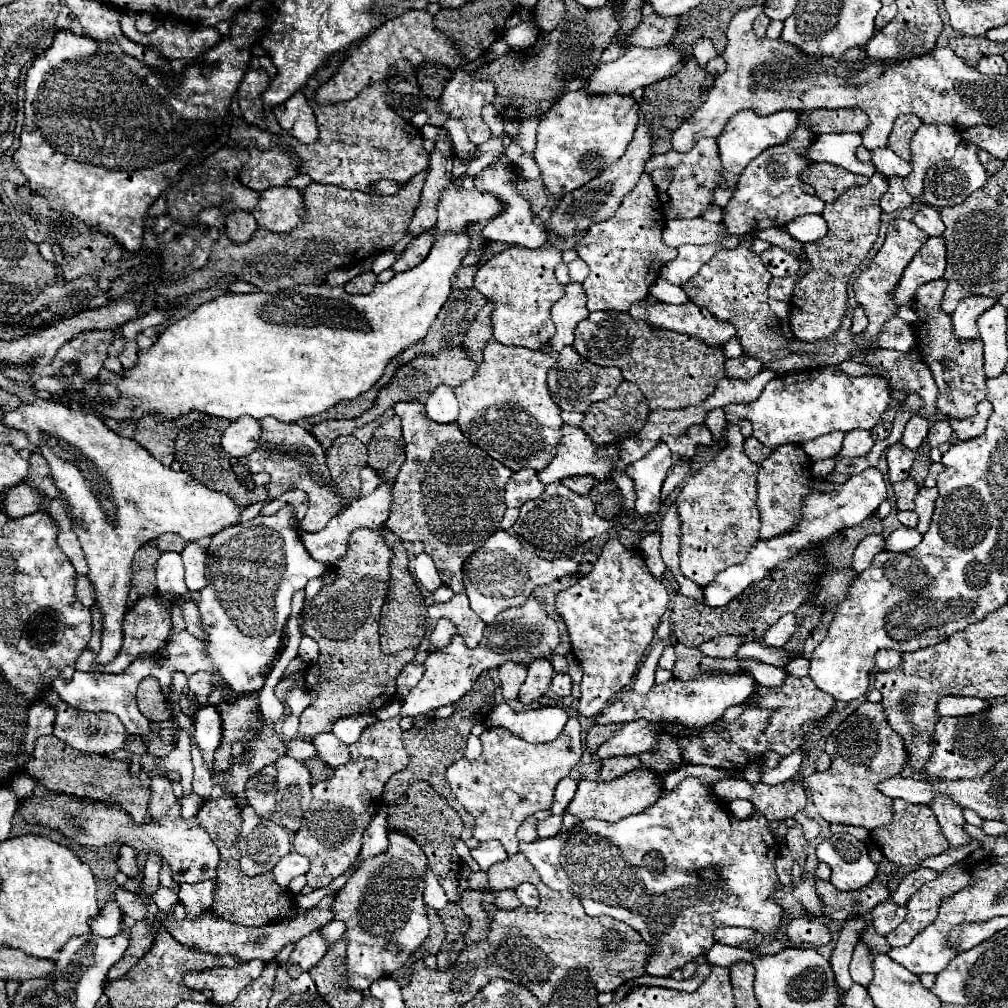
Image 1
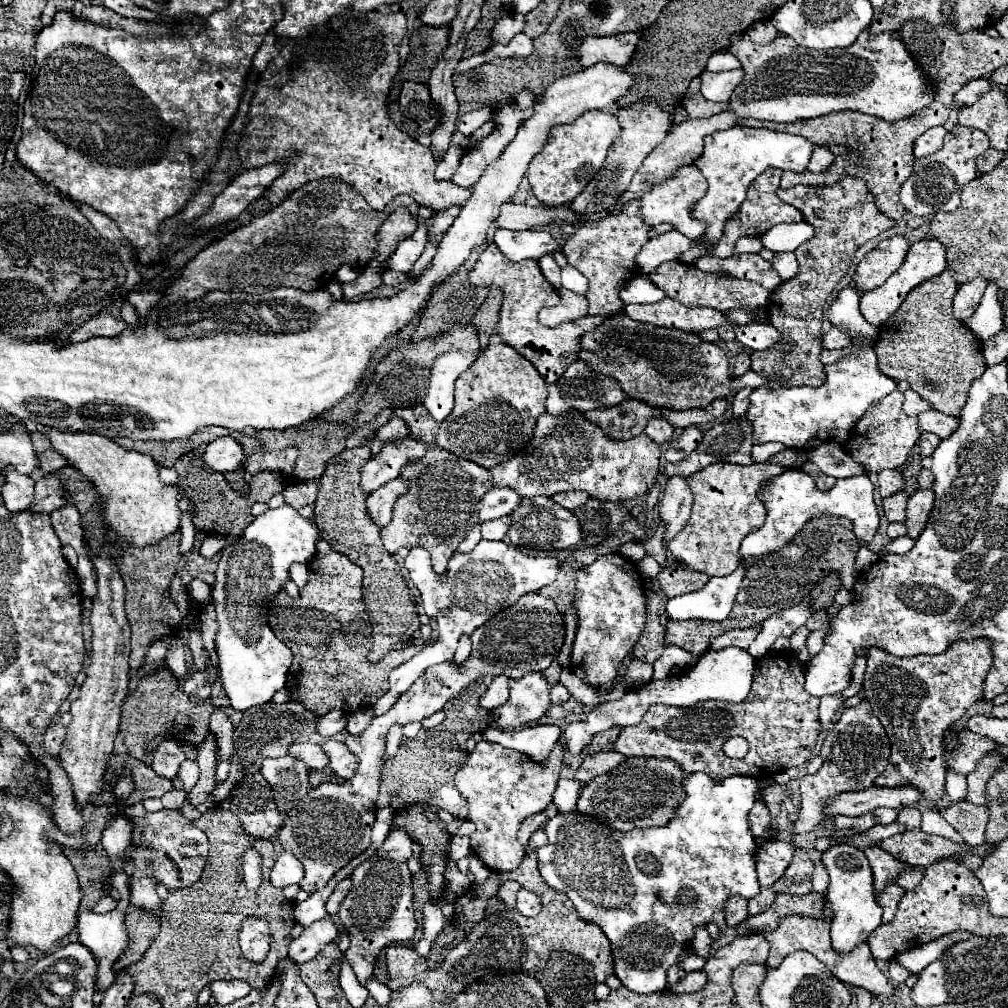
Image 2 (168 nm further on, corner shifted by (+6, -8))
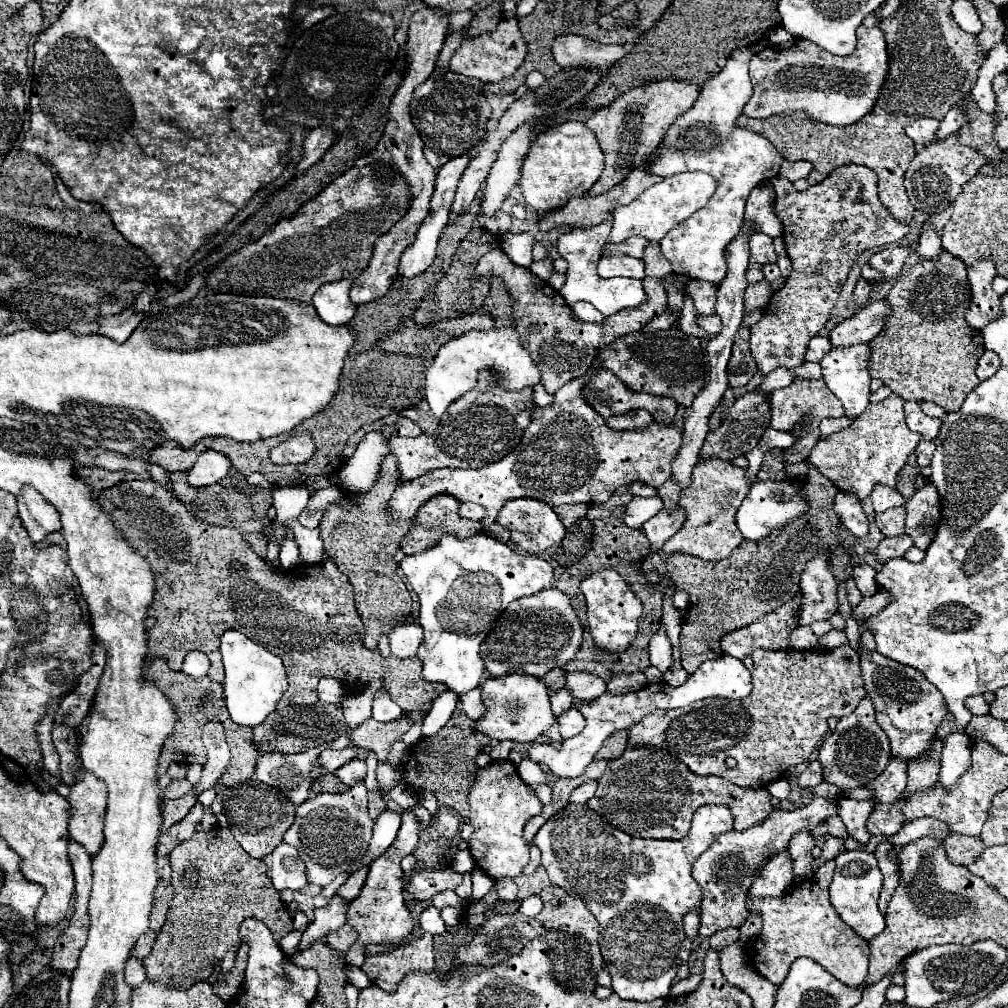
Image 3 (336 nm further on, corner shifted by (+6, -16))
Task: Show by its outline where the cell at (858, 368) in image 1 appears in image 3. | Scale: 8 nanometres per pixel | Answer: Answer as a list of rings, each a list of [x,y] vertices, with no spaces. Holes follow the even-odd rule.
[[[942,250],[936,260],[920,260],[890,288],[886,302],[890,314],[882,332],[868,342],[870,376],[880,378],[904,400],[936,402],[946,412],[962,406],[962,400],[980,380],[974,374],[978,356],[984,352],[982,332],[968,326],[964,314],[972,302],[966,264]]]

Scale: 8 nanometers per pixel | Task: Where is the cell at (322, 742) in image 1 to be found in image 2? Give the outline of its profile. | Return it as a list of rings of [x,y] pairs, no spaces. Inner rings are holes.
[[[326,740],[322,744],[322,752],[328,756],[328,766],[338,774],[340,778],[350,778],[356,772],[358,760],[356,756],[346,748],[346,744],[336,742],[336,740]]]

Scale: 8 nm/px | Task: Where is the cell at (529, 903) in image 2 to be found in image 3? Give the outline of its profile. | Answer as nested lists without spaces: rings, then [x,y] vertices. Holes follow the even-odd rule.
[[[530,896],[520,902],[520,912],[524,916],[538,916],[540,910],[542,910],[542,900],[538,896]]]

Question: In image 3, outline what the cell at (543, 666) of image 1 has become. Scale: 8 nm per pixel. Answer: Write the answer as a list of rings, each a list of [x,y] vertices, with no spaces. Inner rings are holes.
[[[520,674],[488,678],[480,686],[480,690],[482,690],[482,702],[486,706],[486,712],[476,720],[474,728],[476,732],[482,732],[492,740],[512,740],[522,744],[534,742],[556,722],[556,716],[552,714],[550,708],[548,690],[540,678],[520,676]]]

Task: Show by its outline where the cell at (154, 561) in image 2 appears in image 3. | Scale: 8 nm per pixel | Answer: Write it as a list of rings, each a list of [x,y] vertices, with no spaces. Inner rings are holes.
[[[140,476],[140,478],[124,480],[116,484],[104,490],[104,494],[98,496],[98,502],[108,514],[112,514],[116,528],[120,528],[126,534],[128,542],[134,544],[134,548],[146,560],[150,560],[150,566],[154,568],[154,574],[156,574],[156,600],[148,612],[148,616],[154,618],[154,622],[148,630],[146,664],[150,664],[154,656],[166,656],[172,670],[182,670],[186,654],[192,650],[198,650],[198,652],[204,652],[210,660],[208,676],[212,680],[222,682],[224,668],[222,668],[222,656],[218,650],[220,636],[226,630],[236,628],[242,634],[246,634],[250,640],[254,640],[256,644],[264,646],[266,650],[270,650],[272,654],[284,660],[288,682],[290,682],[284,698],[290,698],[296,704],[314,704],[318,700],[316,684],[322,676],[340,680],[348,692],[354,692],[356,688],[366,688],[374,678],[380,678],[384,682],[384,688],[392,694],[392,700],[400,704],[404,714],[422,712],[422,708],[424,712],[428,712],[432,702],[446,690],[446,684],[424,680],[420,658],[404,658],[404,660],[394,658],[394,656],[384,658],[380,650],[368,650],[362,646],[362,622],[354,608],[352,584],[346,580],[342,572],[326,572],[326,598],[324,598],[324,590],[316,588],[318,576],[314,576],[314,572],[322,572],[322,566],[310,564],[310,576],[302,576],[302,564],[292,570],[284,570],[280,574],[278,568],[274,568],[270,562],[260,558],[244,542],[238,530],[198,520],[196,516],[192,516],[192,512],[186,510],[186,506],[176,498],[172,490],[162,488],[150,476]],[[232,564],[240,564],[244,572],[238,576],[232,576],[230,574]],[[294,592],[302,592],[300,606],[298,606],[298,600],[294,604]]]

